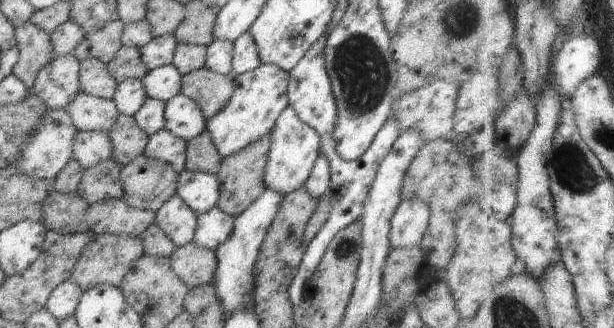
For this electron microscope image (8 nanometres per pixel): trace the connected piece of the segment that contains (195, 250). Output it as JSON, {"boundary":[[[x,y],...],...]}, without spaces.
{"boundary":[[[195,242],[176,247],[176,251],[170,255],[170,261],[174,273],[189,288],[212,283],[218,265],[215,253]]]}

